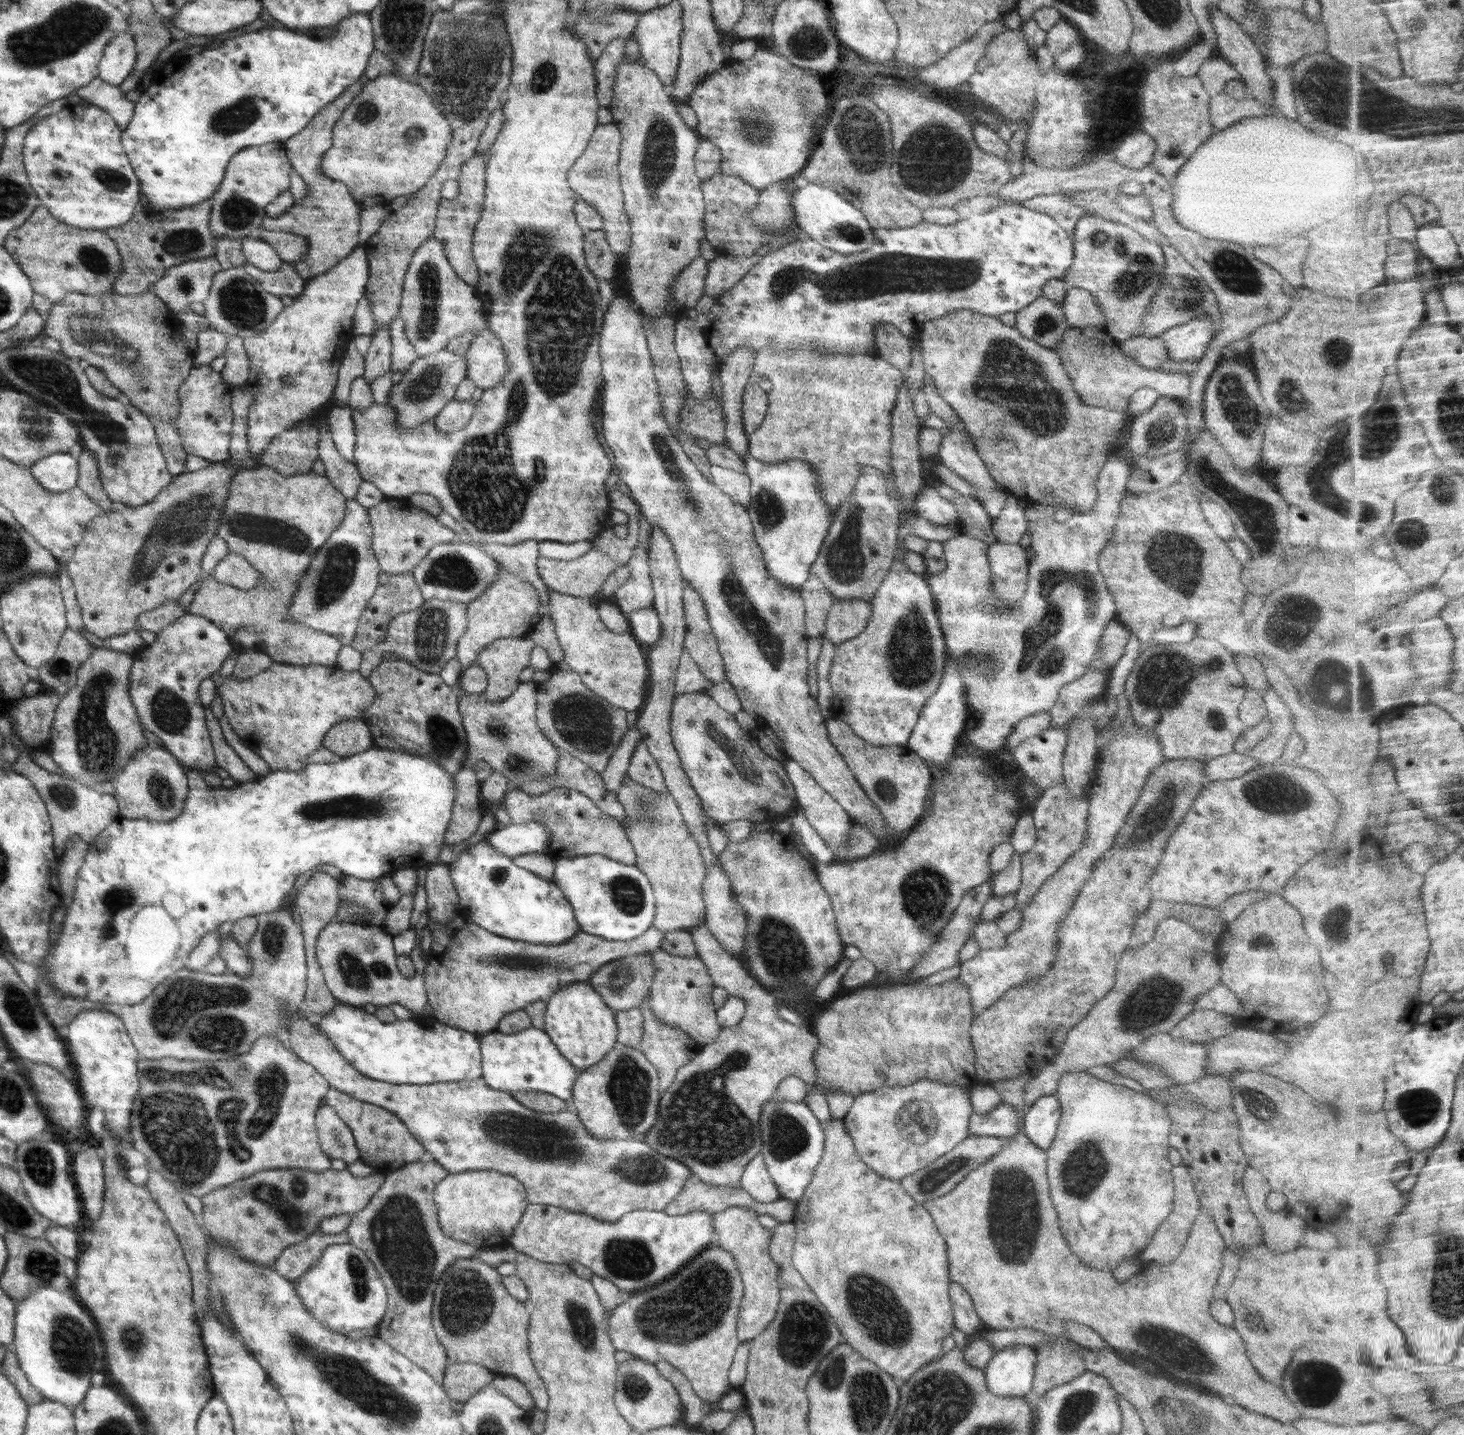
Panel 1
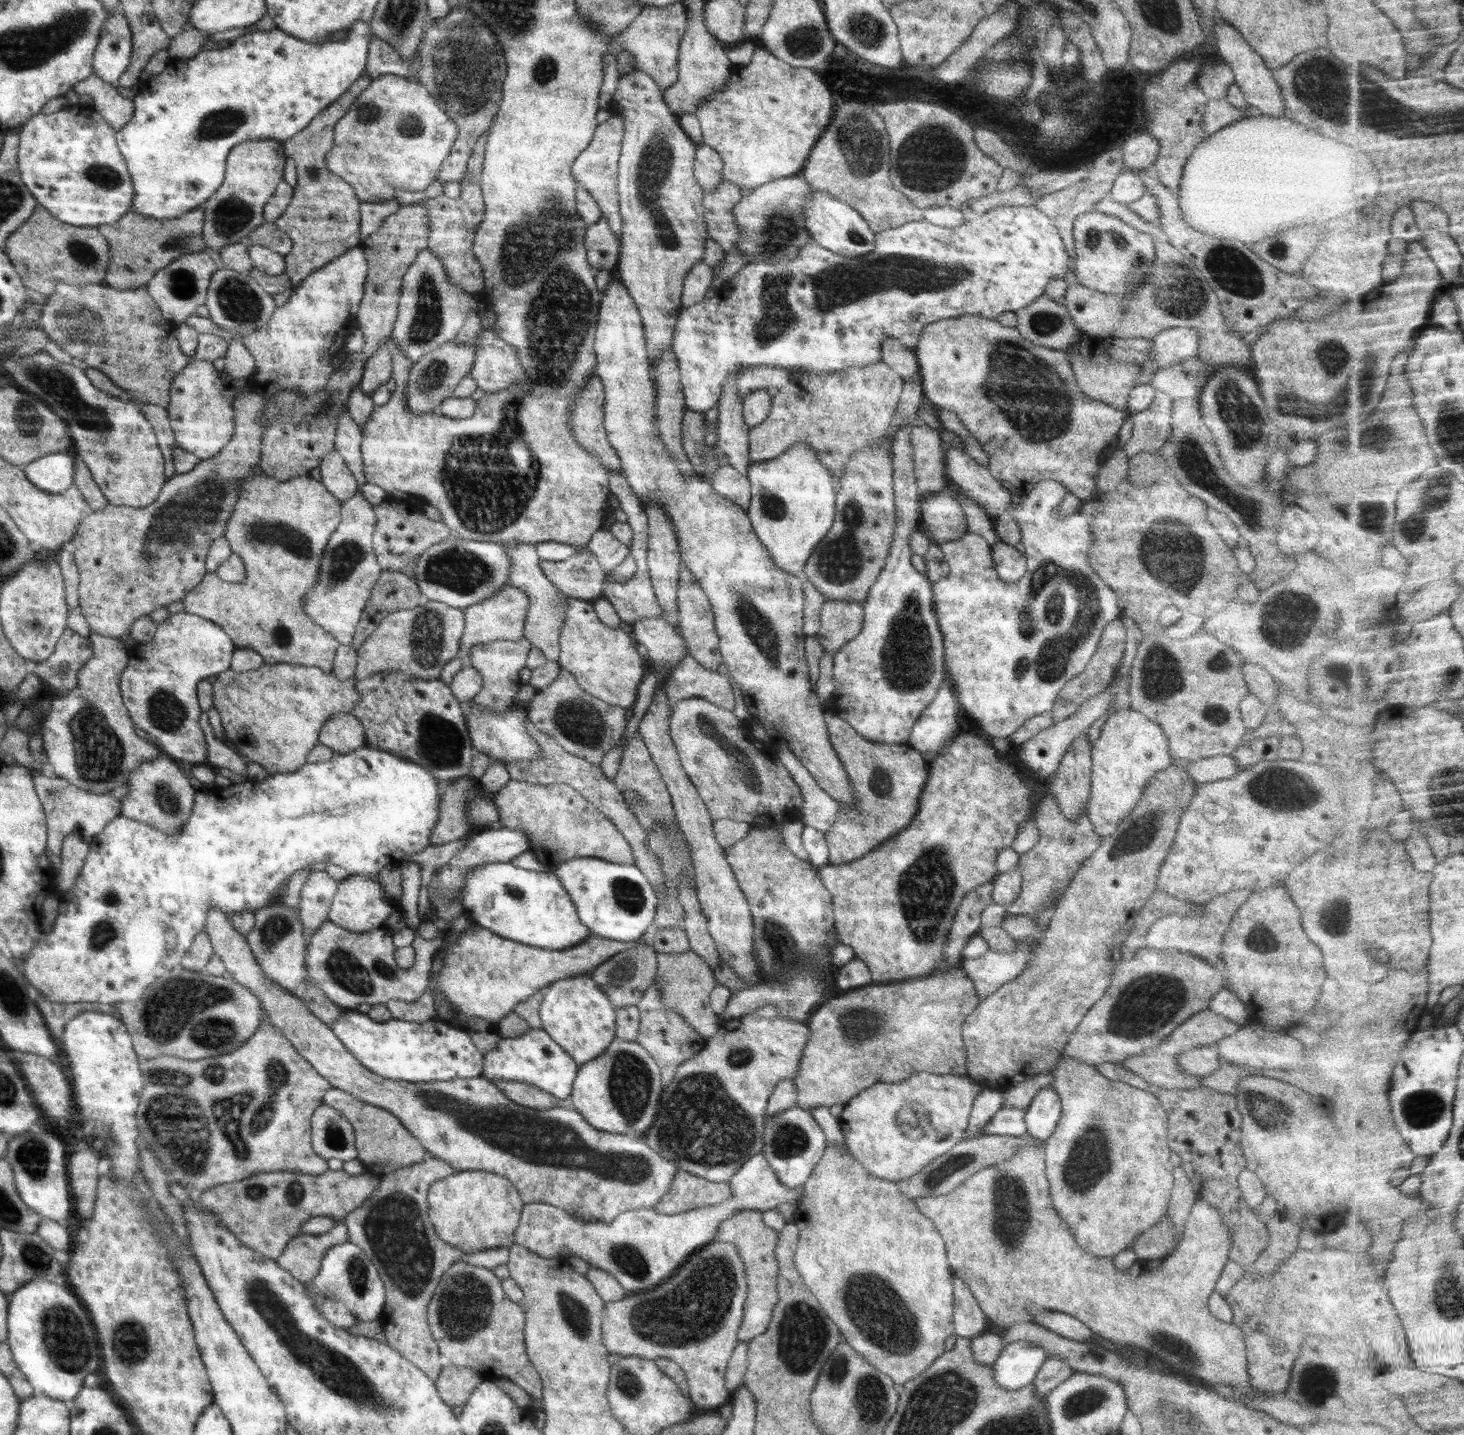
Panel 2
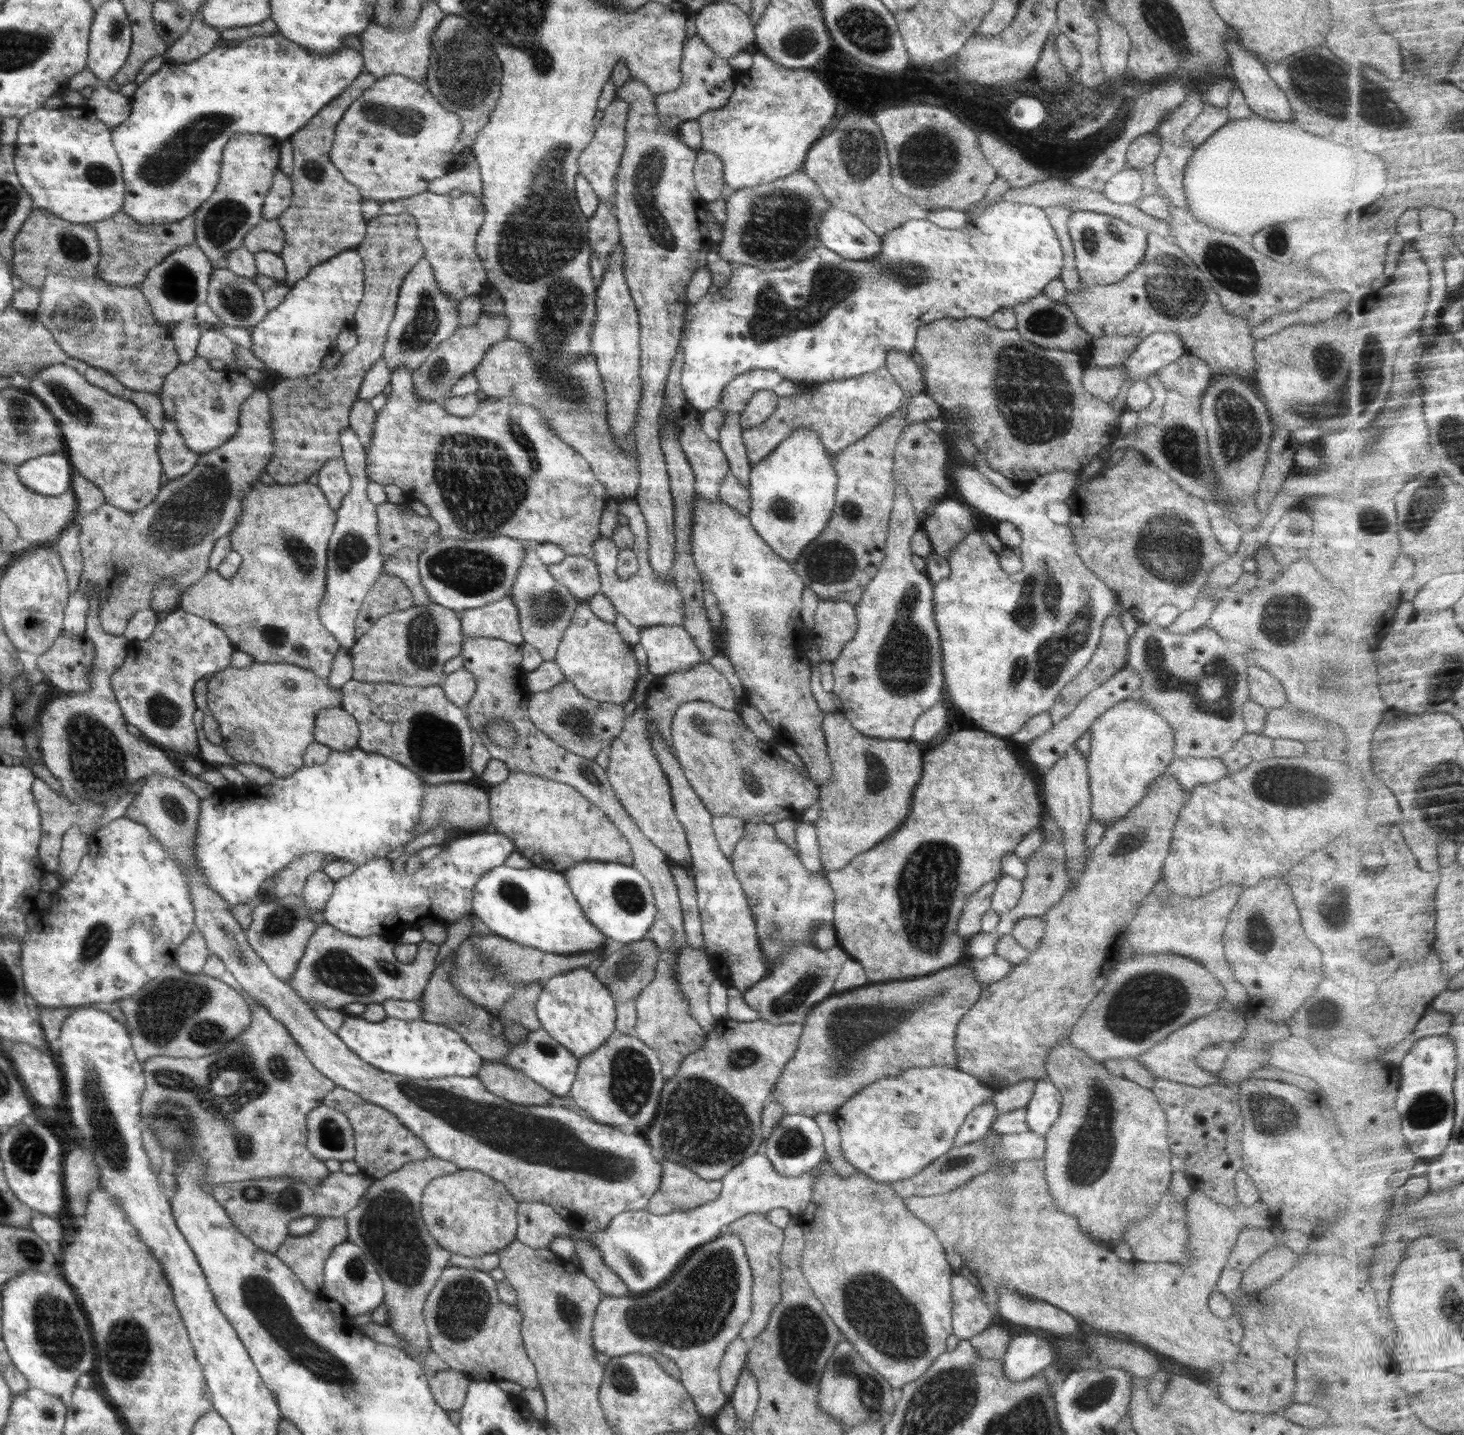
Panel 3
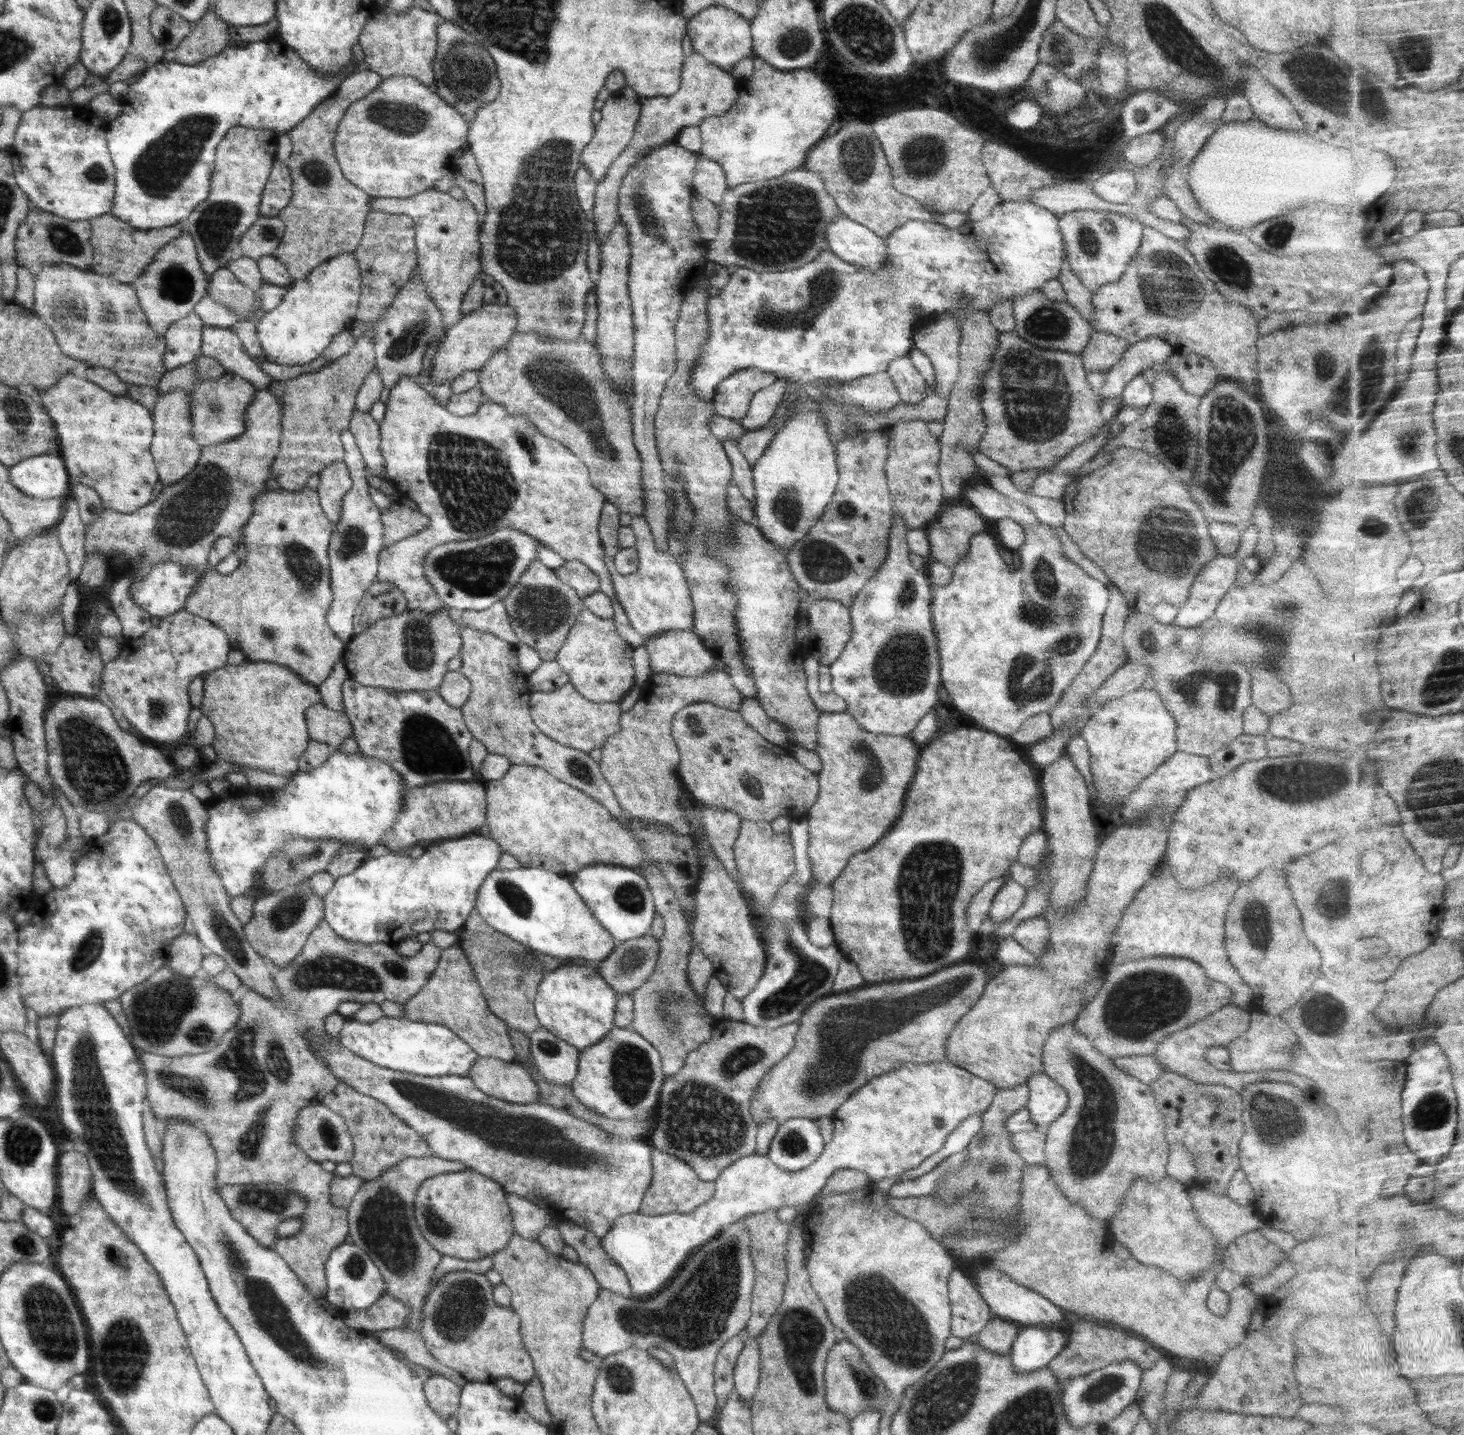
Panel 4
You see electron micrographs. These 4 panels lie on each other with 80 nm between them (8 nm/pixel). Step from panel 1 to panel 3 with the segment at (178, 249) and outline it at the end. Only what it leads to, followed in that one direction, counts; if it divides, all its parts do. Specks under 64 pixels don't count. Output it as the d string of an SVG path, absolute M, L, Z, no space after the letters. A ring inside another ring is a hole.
M124 211L117 212L108 220L94 222L94 230L100 245L98 276L118 286L138 286L146 280L148 271L158 266L171 252L181 246L195 244L195 216L168 224L142 224Z

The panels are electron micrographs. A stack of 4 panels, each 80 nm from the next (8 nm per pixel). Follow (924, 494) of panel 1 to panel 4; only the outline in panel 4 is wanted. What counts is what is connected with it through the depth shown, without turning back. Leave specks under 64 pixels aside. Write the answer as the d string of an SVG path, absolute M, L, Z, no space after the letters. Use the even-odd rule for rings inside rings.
M966 503L944 504L936 520L928 523L924 528L931 550L929 559L941 562L953 570L957 562L966 556L971 536L984 533L984 526L986 526L986 519Z

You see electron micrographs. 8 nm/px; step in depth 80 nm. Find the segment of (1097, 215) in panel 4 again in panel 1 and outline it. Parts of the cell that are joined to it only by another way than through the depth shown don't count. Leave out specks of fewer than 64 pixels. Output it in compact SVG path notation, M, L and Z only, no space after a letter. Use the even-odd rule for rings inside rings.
M1083 215L1076 223L1073 236L1072 266L1063 276L1069 287L1091 292L1105 316L1106 332L1118 340L1128 340L1143 328L1143 316L1152 297L1160 288L1165 267L1162 247L1144 240L1128 226L1106 222L1101 216Z

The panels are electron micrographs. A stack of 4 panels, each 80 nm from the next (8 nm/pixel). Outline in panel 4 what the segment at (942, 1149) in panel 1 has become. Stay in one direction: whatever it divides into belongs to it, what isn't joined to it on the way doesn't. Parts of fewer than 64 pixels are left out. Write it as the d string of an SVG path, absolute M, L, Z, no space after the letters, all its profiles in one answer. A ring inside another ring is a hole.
M948 1060L918 1064L904 1062L894 1069L887 1069L880 1076L869 1079L860 1089L855 1090L847 1100L836 1109L834 1134L832 1141L825 1145L822 1154L808 1168L798 1172L790 1172L778 1168L767 1155L758 1153L742 1156L725 1168L714 1180L716 1190L714 1196L691 1213L664 1213L647 1215L638 1211L622 1215L614 1220L606 1235L601 1237L601 1245L608 1256L626 1273L635 1295L646 1298L665 1288L670 1280L679 1272L689 1257L703 1244L715 1239L722 1230L752 1214L765 1210L778 1210L785 1206L795 1206L797 1214L804 1216L805 1204L821 1192L835 1170L851 1168L865 1172L868 1178L884 1180L898 1176L922 1164L926 1157L932 1156L946 1142L947 1136L967 1116L983 1113L993 1102L997 1088L987 1080L952 1064Z

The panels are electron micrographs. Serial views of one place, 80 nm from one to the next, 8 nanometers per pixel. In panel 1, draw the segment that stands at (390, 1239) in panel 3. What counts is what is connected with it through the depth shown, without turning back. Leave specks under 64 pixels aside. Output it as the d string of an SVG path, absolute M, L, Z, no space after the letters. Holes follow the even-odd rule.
M429 1157L389 1172L370 1202L353 1214L352 1222L345 1230L349 1236L349 1243L366 1253L387 1288L388 1305L382 1321L377 1326L377 1338L407 1356L440 1385L444 1381L444 1369L448 1366L448 1362L446 1351L438 1342L432 1326L433 1292L438 1286L439 1277L455 1260L472 1259L480 1249L476 1245L446 1236L440 1228L433 1192L436 1185L448 1173L441 1164Z

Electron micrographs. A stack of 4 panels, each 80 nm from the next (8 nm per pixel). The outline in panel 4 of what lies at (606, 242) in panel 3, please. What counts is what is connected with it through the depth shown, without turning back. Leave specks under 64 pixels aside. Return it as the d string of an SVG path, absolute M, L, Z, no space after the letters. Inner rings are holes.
M693 50L692 54L684 59L681 70L681 85L676 94L642 99L641 113L632 140L609 166L603 180L596 185L595 203L589 217L590 221L595 224L595 232L597 232L597 239L601 247L619 220L617 210L620 185L624 176L628 174L628 171L631 171L633 164L647 155L650 149L674 141L682 128L687 126L699 127L700 123L709 116L727 113L738 98L738 87L738 80L732 77L729 72L709 63L709 60Z

